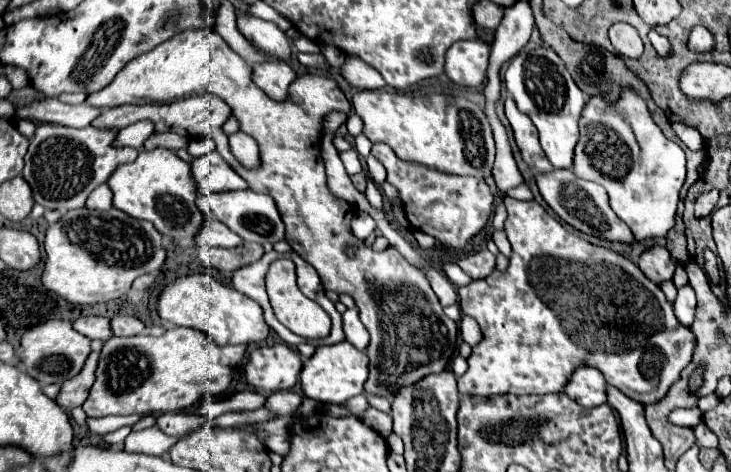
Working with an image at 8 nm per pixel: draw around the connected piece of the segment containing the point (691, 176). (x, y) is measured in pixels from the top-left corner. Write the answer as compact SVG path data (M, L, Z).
M682 143L680 147L684 149L684 153L686 153L686 161L688 161L688 177L686 177L686 183L684 183L682 191L680 191L680 201L684 201L686 191L688 191L690 185L698 179L698 165L700 165L702 161L706 161L706 151L704 151L704 147L698 149L698 151L690 151L684 143Z

